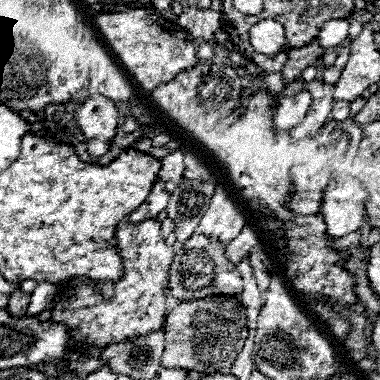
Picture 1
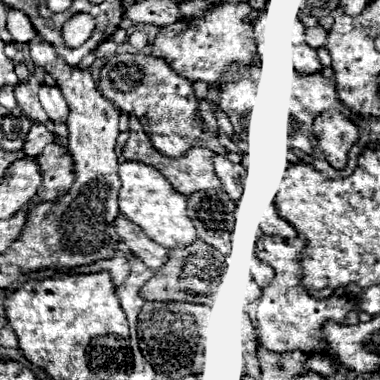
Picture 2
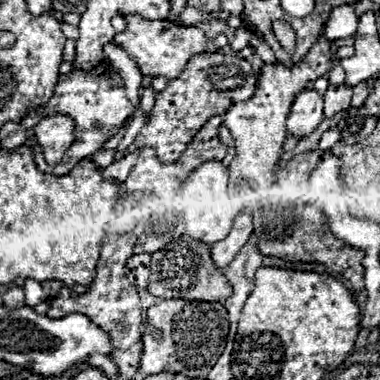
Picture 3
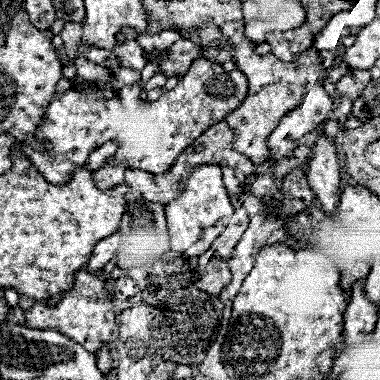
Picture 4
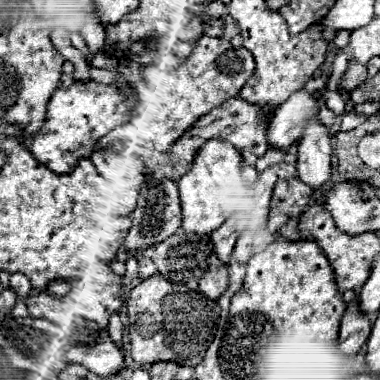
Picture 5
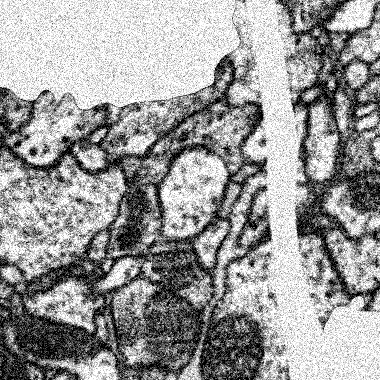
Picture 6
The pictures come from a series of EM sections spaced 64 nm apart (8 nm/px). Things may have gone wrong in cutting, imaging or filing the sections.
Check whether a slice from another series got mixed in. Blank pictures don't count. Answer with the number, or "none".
none

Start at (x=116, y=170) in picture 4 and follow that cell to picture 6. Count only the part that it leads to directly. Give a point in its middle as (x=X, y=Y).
(x=93, y=160)

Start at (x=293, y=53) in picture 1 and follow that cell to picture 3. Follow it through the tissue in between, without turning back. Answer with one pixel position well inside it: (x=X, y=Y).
(x=283, y=228)

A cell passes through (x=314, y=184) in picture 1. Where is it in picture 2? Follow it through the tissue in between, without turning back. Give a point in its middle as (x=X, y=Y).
(x=57, y=166)

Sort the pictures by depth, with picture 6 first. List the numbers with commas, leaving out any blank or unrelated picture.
6, 5, 4, 3, 2, 1

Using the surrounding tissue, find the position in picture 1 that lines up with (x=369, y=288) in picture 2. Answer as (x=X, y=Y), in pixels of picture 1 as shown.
(x=48, y=281)

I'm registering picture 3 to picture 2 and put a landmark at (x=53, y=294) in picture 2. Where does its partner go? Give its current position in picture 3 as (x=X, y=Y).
(x=311, y=296)

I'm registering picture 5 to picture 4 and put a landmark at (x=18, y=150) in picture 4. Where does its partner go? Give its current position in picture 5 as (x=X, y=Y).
(x=24, y=142)

